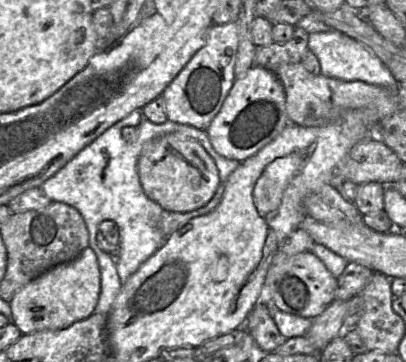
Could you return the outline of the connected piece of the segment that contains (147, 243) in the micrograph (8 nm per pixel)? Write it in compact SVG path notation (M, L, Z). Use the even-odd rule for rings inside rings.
M134 110L83 148L40 187L52 201L63 202L76 208L85 221L89 233L89 247L95 252L100 268L101 291L95 313L108 314L128 278L159 250L175 230L185 225L189 217L197 214L197 210L165 210L148 198L141 186L137 171L140 151L149 140L166 133L181 133L199 142L214 160L222 184L240 164L237 160L227 159L218 154L206 131L170 120L155 124L143 117L142 110ZM125 126L137 127L134 141L125 141L122 138L121 130ZM104 220L114 221L119 230L119 247L112 254L103 251L97 244L98 225Z

